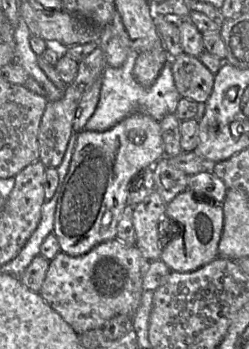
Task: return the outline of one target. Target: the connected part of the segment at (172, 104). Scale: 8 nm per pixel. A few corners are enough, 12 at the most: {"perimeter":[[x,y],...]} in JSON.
{"perimeter":[[139,54],[105,68],[84,130],[106,131],[134,112],[157,121],[182,97],[171,59],[153,85],[133,76]]}

